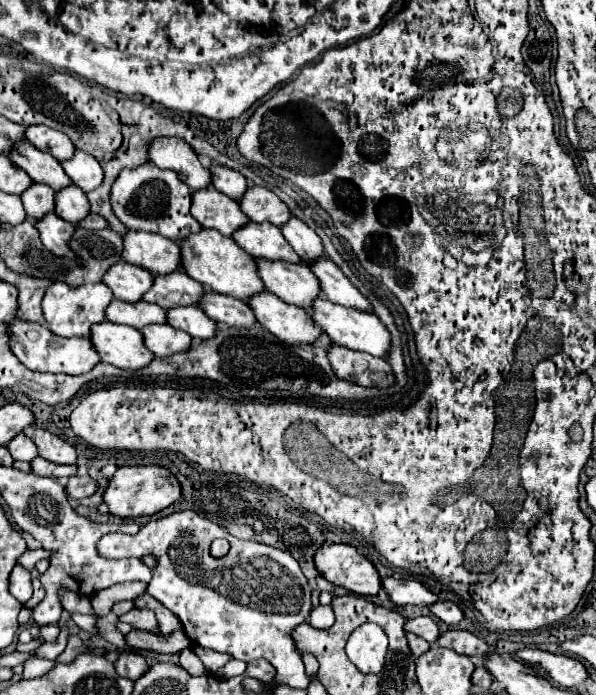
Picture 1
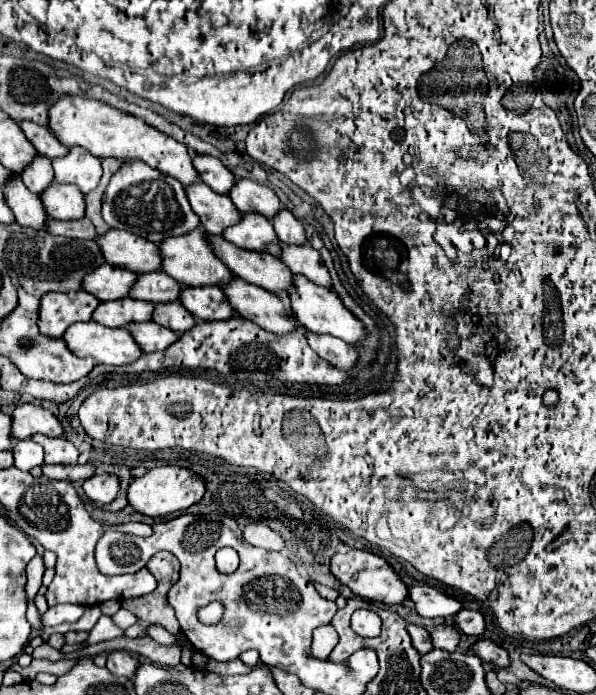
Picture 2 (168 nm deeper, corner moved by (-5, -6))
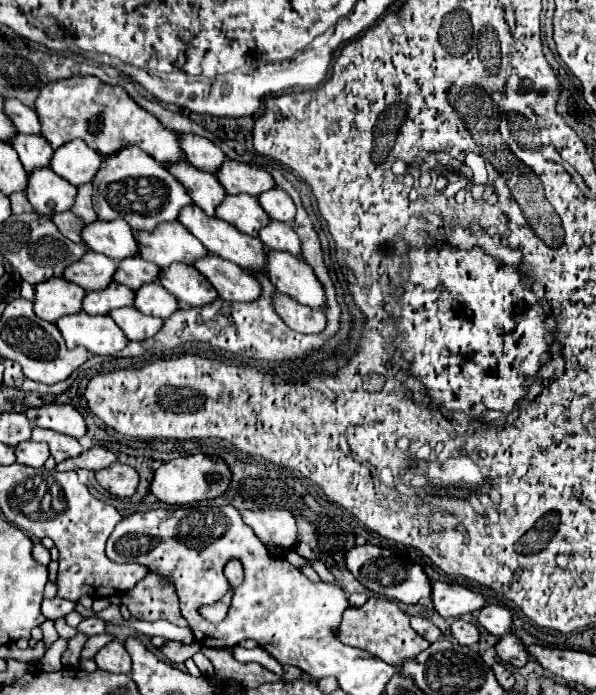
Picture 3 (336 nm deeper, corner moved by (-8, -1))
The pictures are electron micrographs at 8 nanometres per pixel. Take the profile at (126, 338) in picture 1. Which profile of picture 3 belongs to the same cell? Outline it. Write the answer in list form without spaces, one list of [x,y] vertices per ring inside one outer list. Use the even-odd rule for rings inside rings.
[[[86,312],[68,314],[56,322],[68,348],[84,346],[90,354],[116,354],[128,340],[108,316],[90,316]]]

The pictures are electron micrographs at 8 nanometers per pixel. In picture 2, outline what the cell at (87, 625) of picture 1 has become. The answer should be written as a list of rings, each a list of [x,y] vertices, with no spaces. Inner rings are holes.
[[[57,605],[57,607],[51,607],[43,615],[43,625],[55,627],[55,625],[61,625],[61,623],[77,623],[79,617],[83,615],[83,609],[85,607],[81,607],[81,605]]]

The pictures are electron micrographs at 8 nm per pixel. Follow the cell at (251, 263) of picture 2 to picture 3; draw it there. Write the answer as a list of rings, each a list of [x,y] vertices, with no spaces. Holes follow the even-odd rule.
[[[190,204],[190,206],[184,206],[178,214],[178,222],[190,230],[202,244],[204,248],[210,252],[210,254],[216,254],[224,260],[230,260],[246,270],[260,270],[260,262],[264,262],[264,244],[260,242],[260,238],[254,238],[254,236],[248,236],[248,234],[242,234],[240,230],[236,230],[232,224],[216,218],[216,216],[208,216],[204,214],[204,210],[200,210],[196,204]]]

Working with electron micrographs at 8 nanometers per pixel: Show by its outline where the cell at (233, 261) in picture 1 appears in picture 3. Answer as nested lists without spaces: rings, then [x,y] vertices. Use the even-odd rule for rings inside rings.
[[[164,222],[162,226],[156,226],[152,232],[136,232],[134,234],[138,242],[138,254],[140,258],[154,262],[156,266],[170,266],[172,262],[184,262],[192,264],[196,258],[202,258],[208,254],[200,242],[196,242],[196,236],[188,234],[180,222]]]

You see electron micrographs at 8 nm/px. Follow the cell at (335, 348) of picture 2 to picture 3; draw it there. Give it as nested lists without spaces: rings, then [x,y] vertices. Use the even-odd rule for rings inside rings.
[[[276,292],[272,296],[272,306],[276,314],[284,320],[284,324],[296,332],[302,334],[312,334],[312,332],[322,332],[326,328],[326,316],[322,310],[314,310],[310,306],[304,306],[286,294]]]

